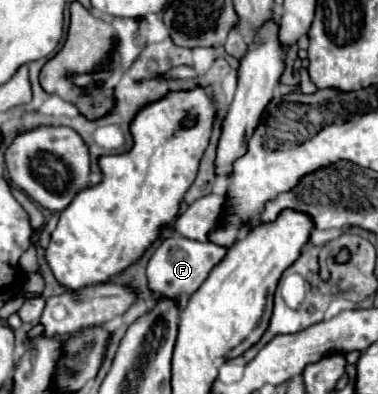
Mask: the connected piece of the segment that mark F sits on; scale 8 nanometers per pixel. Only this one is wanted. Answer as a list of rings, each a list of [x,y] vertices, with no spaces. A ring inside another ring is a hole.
[[[169,237],[169,239],[161,239],[161,243],[155,245],[153,257],[149,259],[147,265],[147,279],[149,279],[149,287],[153,291],[153,297],[171,297],[177,301],[185,301],[187,295],[195,293],[201,283],[207,279],[207,275],[211,273],[211,269],[227,255],[227,247],[217,245],[217,243],[201,243],[201,241],[193,241],[187,237]]]

